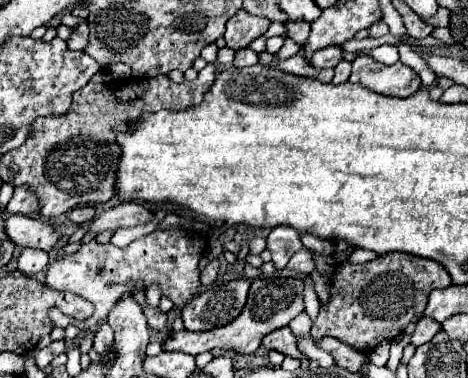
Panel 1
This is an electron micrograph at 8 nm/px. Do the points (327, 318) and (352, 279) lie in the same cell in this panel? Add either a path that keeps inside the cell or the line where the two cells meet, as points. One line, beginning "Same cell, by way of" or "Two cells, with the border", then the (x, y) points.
Same cell, by way of (336, 320)

